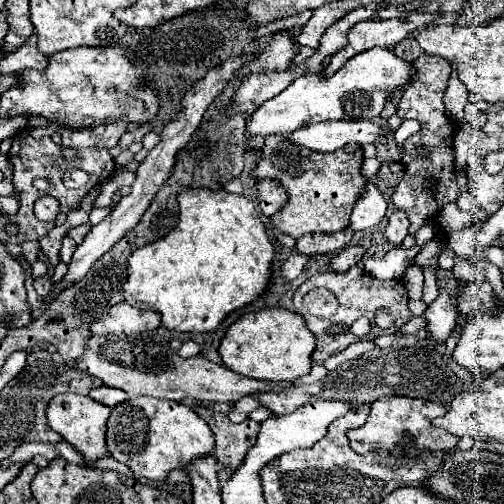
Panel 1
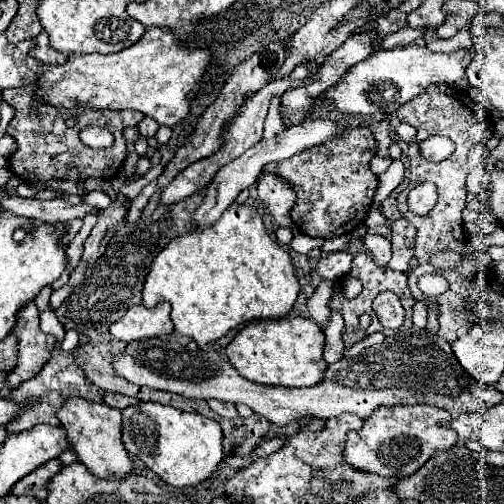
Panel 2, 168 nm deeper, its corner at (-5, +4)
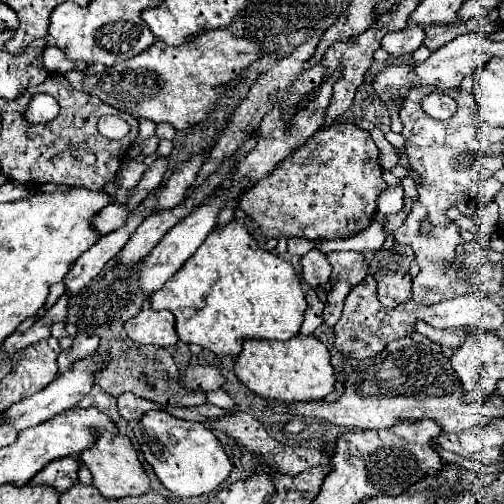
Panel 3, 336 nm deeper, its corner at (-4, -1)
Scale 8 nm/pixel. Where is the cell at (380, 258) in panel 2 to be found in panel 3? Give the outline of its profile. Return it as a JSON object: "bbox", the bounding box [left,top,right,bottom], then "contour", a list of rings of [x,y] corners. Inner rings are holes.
{"bbox":[316,222,386,252],"contour":[[[372,222],[366,230],[344,238],[344,240],[328,240],[328,242],[316,242],[316,248],[320,252],[332,252],[332,250],[356,250],[356,252],[376,252],[382,248],[386,240],[386,232],[378,222]]]}

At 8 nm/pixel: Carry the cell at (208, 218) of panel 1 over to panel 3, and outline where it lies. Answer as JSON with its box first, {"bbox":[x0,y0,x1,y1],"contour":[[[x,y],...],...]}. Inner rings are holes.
{"bbox":[150,220,306,356],"contour":[[[236,220],[210,232],[204,244],[184,262],[184,266],[156,292],[150,294],[152,310],[170,310],[176,316],[176,334],[186,344],[200,344],[218,356],[238,356],[242,342],[248,338],[288,340],[298,334],[304,320],[306,300],[300,280],[290,262],[258,246],[252,234]]]}

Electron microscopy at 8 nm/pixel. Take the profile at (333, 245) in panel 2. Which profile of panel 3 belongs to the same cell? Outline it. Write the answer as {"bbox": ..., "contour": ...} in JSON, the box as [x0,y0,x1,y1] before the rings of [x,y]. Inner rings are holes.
{"bbox":[316,252,368,328],"contour":[[[328,252],[326,258],[334,266],[332,276],[326,284],[318,286],[316,292],[324,302],[324,324],[328,328],[334,328],[334,324],[340,320],[346,296],[356,284],[366,278],[368,268],[360,252]]]}

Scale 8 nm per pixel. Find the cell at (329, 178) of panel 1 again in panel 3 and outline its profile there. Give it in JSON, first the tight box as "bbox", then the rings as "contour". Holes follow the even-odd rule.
{"bbox":[238,122,386,242],"contour":[[[346,122],[346,124],[332,124],[314,132],[308,144],[292,152],[292,156],[282,160],[276,166],[276,170],[272,170],[266,178],[250,186],[240,196],[238,204],[248,216],[256,220],[256,224],[268,238],[300,236],[316,242],[316,240],[348,238],[364,230],[376,214],[376,198],[384,188],[386,182],[382,180],[382,168],[378,164],[378,148],[370,132]]]}

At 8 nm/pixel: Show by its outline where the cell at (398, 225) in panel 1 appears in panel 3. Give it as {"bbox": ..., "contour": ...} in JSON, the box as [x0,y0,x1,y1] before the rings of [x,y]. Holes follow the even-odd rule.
{"bbox":[370,244,414,308],"contour":[[[394,244],[392,248],[382,248],[370,256],[370,272],[378,280],[378,300],[386,308],[396,308],[398,304],[410,300],[412,276],[408,268],[414,260],[414,252],[406,244]]]}

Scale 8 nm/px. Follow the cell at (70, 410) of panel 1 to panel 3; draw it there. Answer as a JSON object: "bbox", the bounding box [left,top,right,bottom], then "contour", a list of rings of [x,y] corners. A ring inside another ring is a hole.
{"bbox":[80,430,148,498],"contour":[[[108,430],[98,432],[94,444],[80,454],[80,460],[92,472],[92,484],[106,498],[122,498],[122,496],[140,496],[148,490],[148,476],[138,460],[136,450],[130,444],[130,438],[124,434],[112,434]]]}

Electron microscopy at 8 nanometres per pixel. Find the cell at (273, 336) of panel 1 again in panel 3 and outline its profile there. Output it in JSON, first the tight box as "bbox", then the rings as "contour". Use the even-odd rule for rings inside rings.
{"bbox":[234,334,334,404],"contour":[[[296,334],[286,342],[272,340],[246,340],[242,352],[234,362],[238,380],[250,388],[256,396],[278,400],[284,404],[320,400],[334,390],[334,368],[330,364],[330,352],[316,336]]]}

